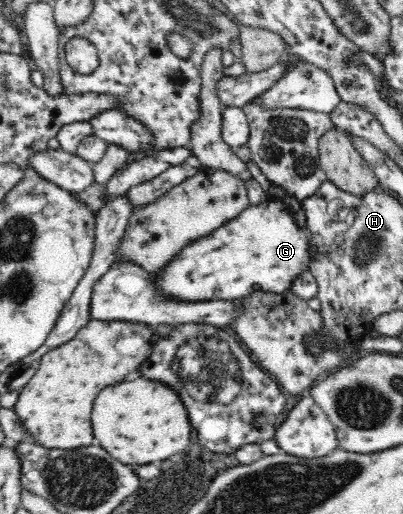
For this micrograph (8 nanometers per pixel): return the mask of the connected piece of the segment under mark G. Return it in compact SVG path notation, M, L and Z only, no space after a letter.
M268 198L259 205L249 206L210 235L184 247L159 274L153 275L153 279L161 293L180 301L236 300L248 297L254 291L282 293L290 290L294 280L309 270L313 255L319 252L310 238L305 223L298 225L294 214L282 200Z

